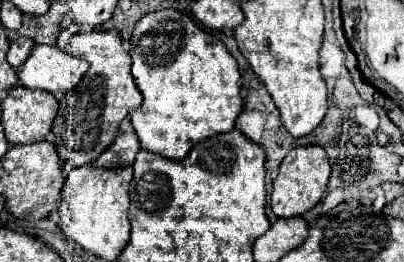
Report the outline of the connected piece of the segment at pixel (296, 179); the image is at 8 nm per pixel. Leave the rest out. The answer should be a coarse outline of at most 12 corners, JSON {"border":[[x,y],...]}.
{"border":[[322,146],[280,164],[272,212],[302,216],[322,200],[330,164]]}

